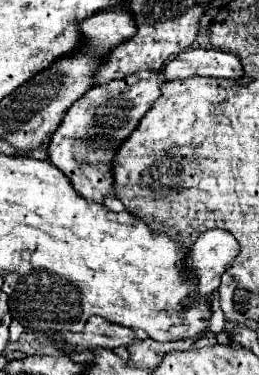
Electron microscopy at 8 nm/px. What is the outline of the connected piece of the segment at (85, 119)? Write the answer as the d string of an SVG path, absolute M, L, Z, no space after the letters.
M216 49L184 51L184 67L162 67L158 71L140 71L126 79L114 79L106 85L94 85L86 95L74 103L64 115L58 131L48 145L48 161L56 165L76 187L76 193L88 201L104 203L106 195L114 195L112 163L118 147L132 135L144 113L160 97L162 83L170 79L184 79L190 75L206 77L240 77L242 63L236 55Z

